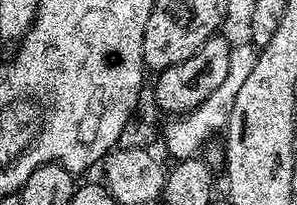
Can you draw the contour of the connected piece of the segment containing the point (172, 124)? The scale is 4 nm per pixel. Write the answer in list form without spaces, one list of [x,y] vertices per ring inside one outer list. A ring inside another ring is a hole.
[[[248,41],[234,42],[229,48],[231,61],[227,65],[227,78],[211,92],[211,97],[203,101],[195,110],[188,111],[186,115],[170,118],[163,127],[163,143],[165,139],[165,151],[174,155],[174,160],[192,159],[198,154],[197,151],[213,134],[224,132],[225,123],[231,117],[231,105],[235,105],[235,97],[239,94],[239,88],[246,83],[251,69],[255,69],[258,48]]]

